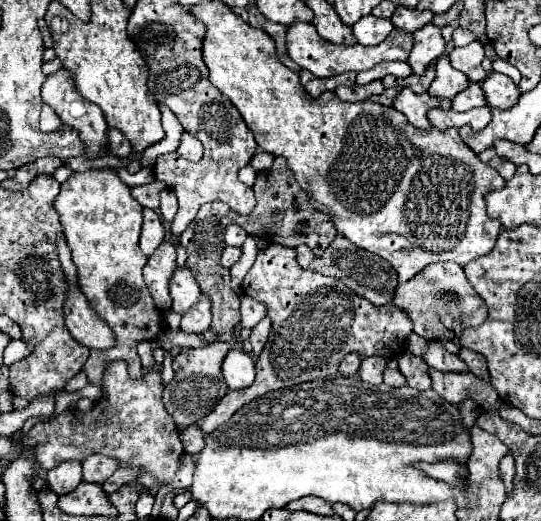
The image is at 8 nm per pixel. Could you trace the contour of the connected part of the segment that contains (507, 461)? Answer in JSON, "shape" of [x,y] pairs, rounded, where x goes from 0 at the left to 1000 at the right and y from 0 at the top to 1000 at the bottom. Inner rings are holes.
{"shape":[[[945,866],[926,881],[922,904],[926,904],[926,919],[933,927],[937,954],[945,954],[948,950],[948,919],[952,919],[952,881],[948,881],[948,869]]]}

